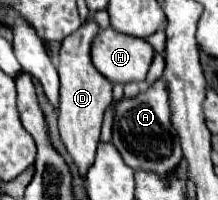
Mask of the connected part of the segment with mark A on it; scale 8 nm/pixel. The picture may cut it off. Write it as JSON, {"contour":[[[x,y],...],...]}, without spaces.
{"contour":[[[158,79],[154,85],[148,87],[148,91],[142,91],[140,95],[116,103],[112,143],[124,157],[126,165],[130,165],[132,169],[154,171],[162,177],[168,177],[174,171],[174,167],[182,159],[182,149],[178,133],[170,121],[170,115],[172,111],[170,111],[168,85],[164,79]]]}

